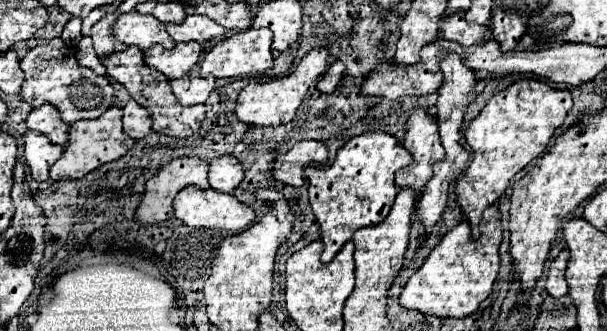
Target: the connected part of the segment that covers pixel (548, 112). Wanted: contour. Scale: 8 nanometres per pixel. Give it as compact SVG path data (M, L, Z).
M519 80L507 90L495 94L475 120L465 128L465 142L471 146L471 162L457 180L457 202L471 226L481 222L481 214L509 186L509 180L531 160L541 156L555 130L571 110L571 92L555 90L537 80Z

